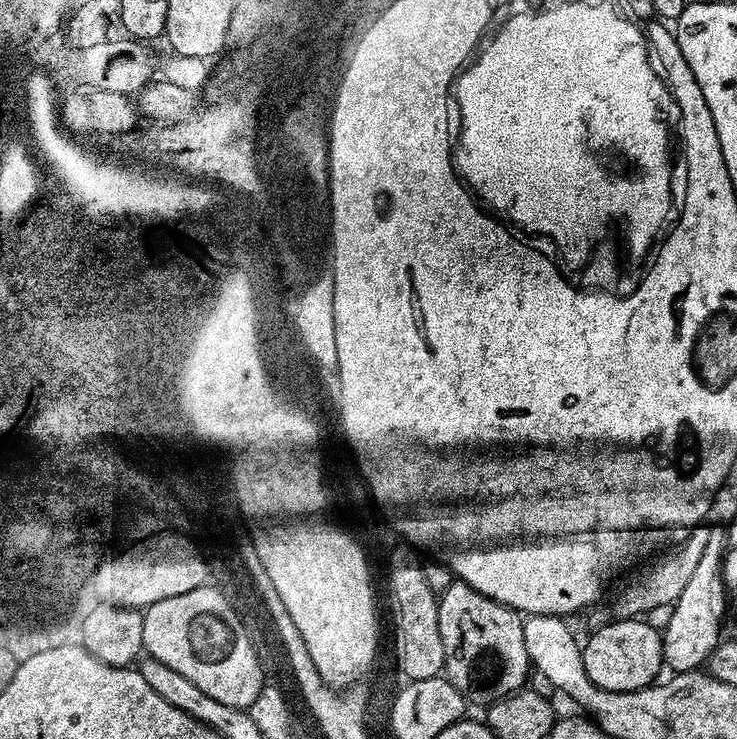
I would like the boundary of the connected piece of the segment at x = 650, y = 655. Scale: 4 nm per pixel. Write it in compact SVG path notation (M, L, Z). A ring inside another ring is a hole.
M616 618L613 624L604 624L588 641L583 641L584 669L596 688L607 692L639 692L657 679L664 663L664 642L659 631L647 624L644 618Z

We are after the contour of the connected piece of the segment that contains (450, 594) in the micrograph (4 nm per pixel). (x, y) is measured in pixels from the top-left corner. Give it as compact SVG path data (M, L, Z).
M455 579L448 590L438 596L438 634L442 634L444 651L443 675L469 701L484 700L495 702L511 696L525 687L530 673L526 642L524 641L524 620L521 613L508 608L505 604L486 598L464 581Z

